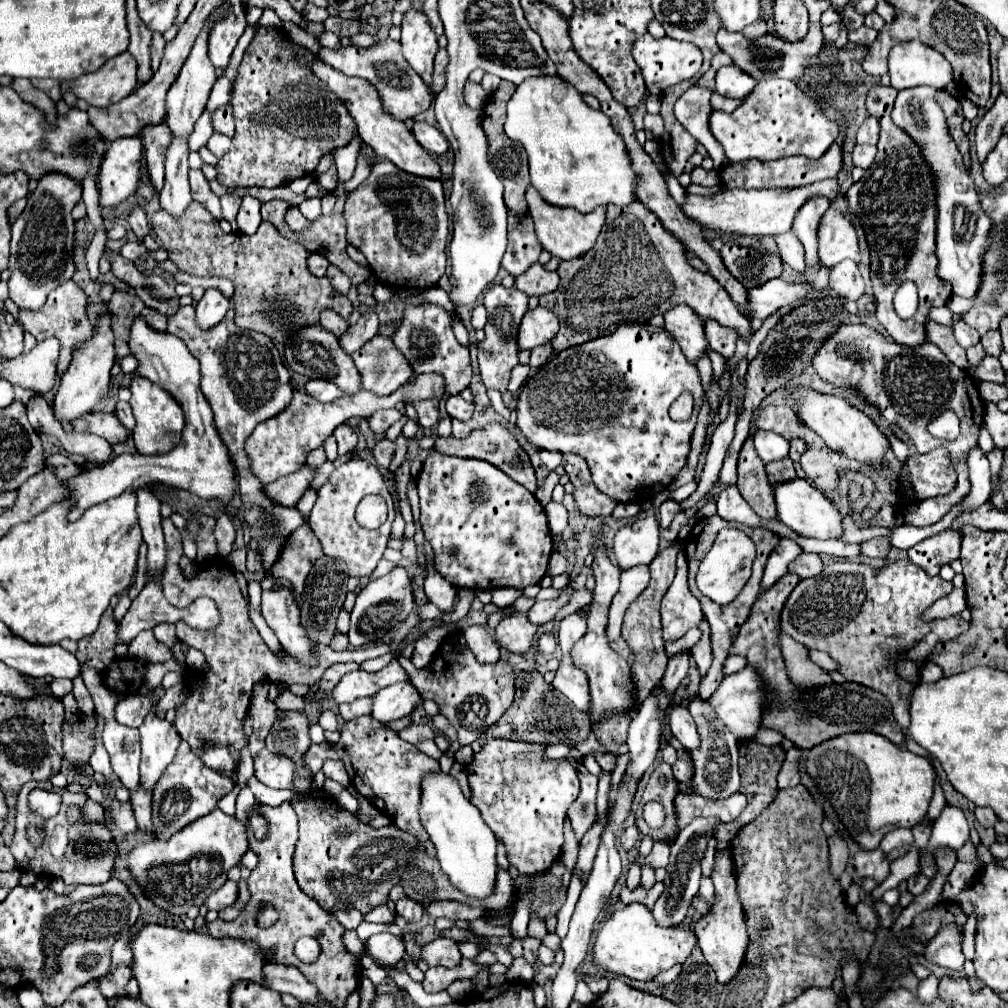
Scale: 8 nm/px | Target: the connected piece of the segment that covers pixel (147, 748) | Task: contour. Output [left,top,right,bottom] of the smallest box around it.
[140,702,182,788]

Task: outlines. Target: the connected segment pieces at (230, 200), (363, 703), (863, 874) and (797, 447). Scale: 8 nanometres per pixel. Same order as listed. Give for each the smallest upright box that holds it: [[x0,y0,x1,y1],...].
[[220,194,240,230],[340,698,372,720],[854,848,890,884],[790,440,808,478]]

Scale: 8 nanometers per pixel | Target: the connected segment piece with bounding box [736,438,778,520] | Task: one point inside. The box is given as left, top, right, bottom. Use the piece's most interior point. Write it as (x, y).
(752, 483)

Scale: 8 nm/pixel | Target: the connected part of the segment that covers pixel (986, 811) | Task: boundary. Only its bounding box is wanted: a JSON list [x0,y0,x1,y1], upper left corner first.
[974,806,996,826]

